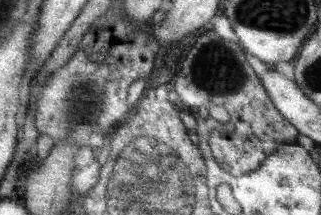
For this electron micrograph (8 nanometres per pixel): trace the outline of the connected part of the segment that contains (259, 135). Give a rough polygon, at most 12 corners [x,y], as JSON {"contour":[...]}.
{"contour":[[203,31],[177,99],[221,105],[235,131],[207,147],[233,177],[299,133],[275,109],[239,41]]}

